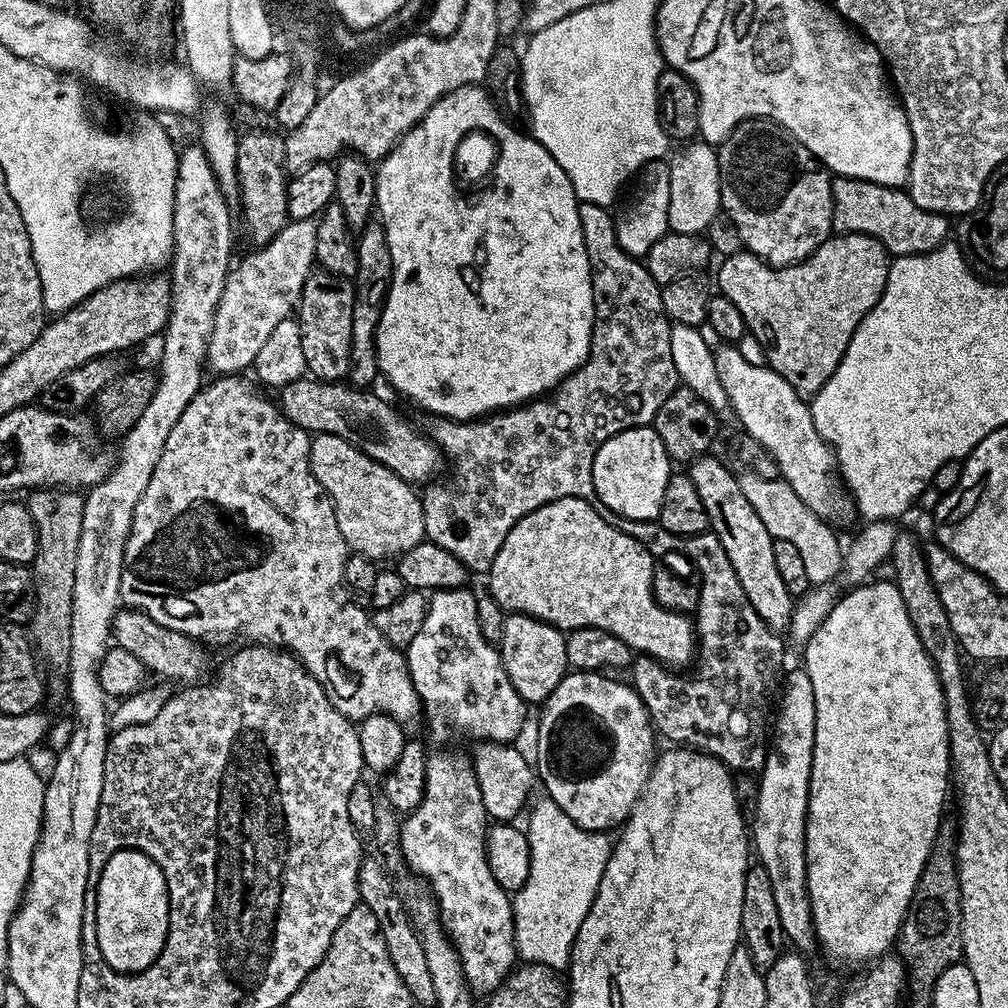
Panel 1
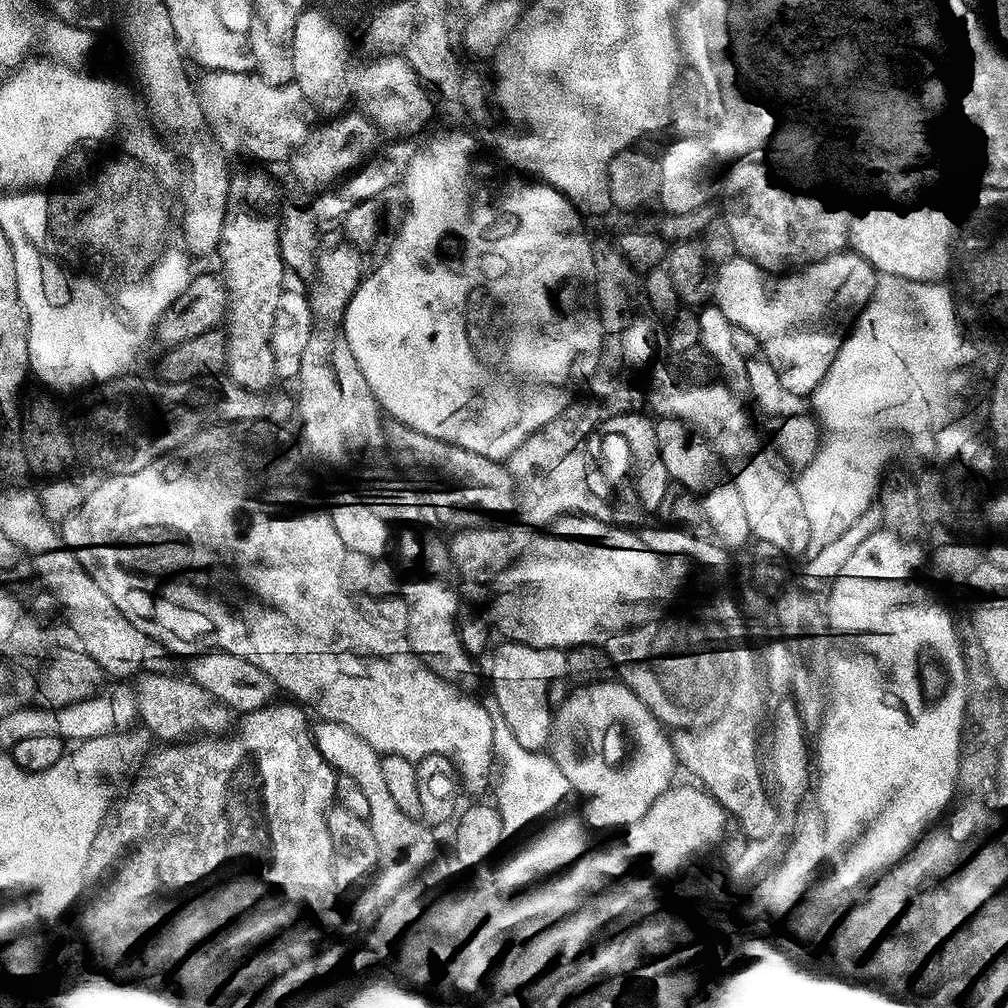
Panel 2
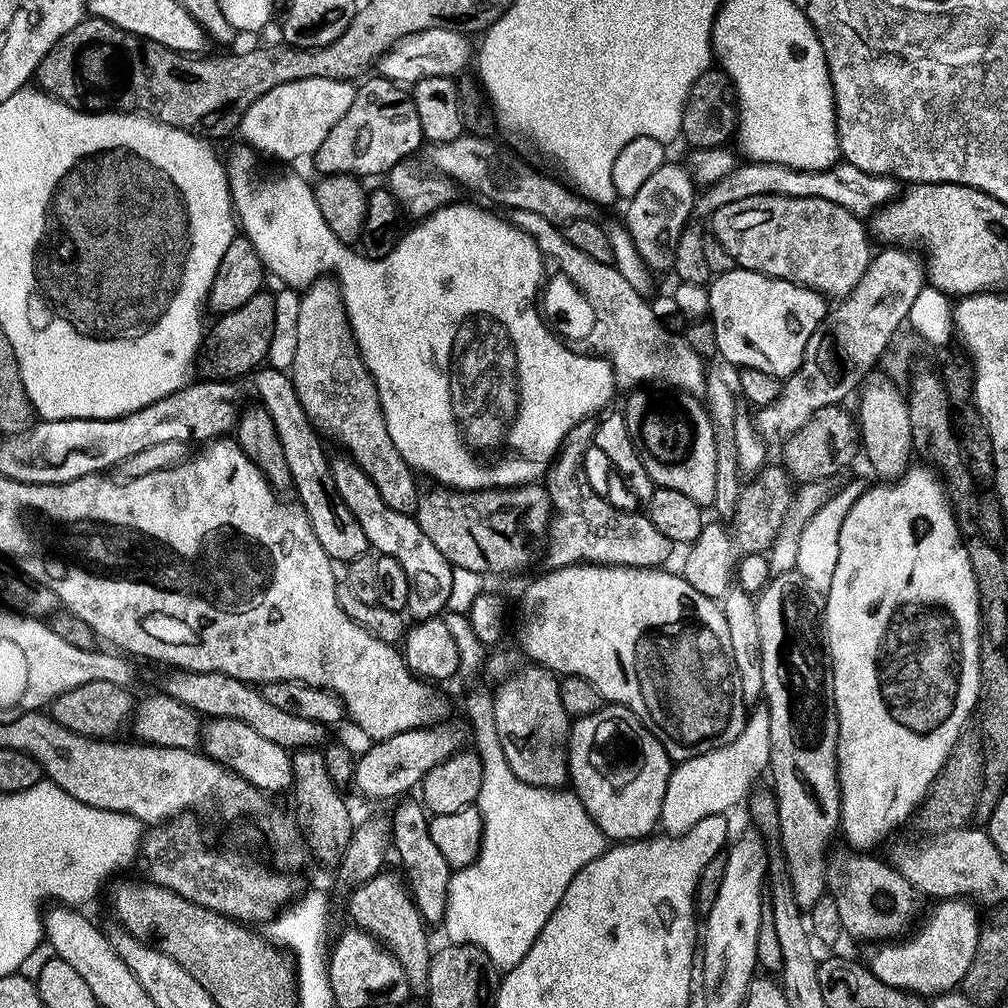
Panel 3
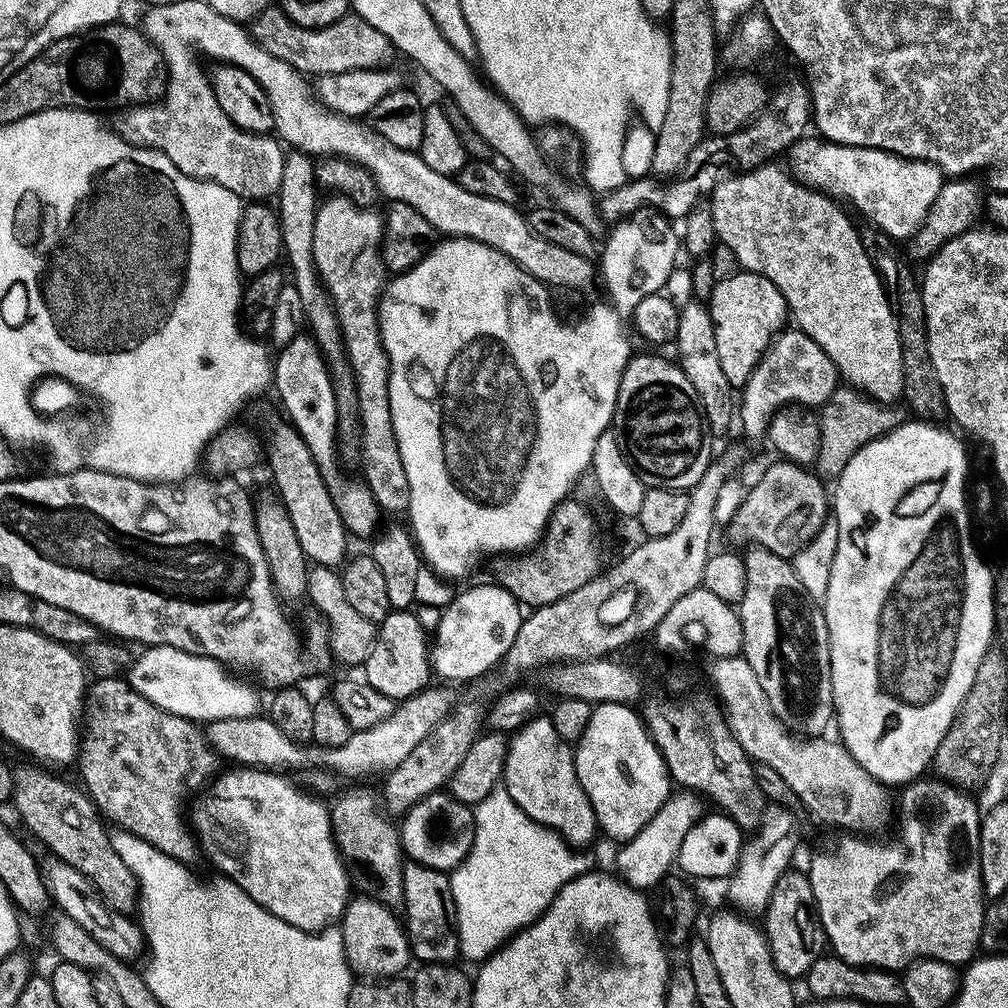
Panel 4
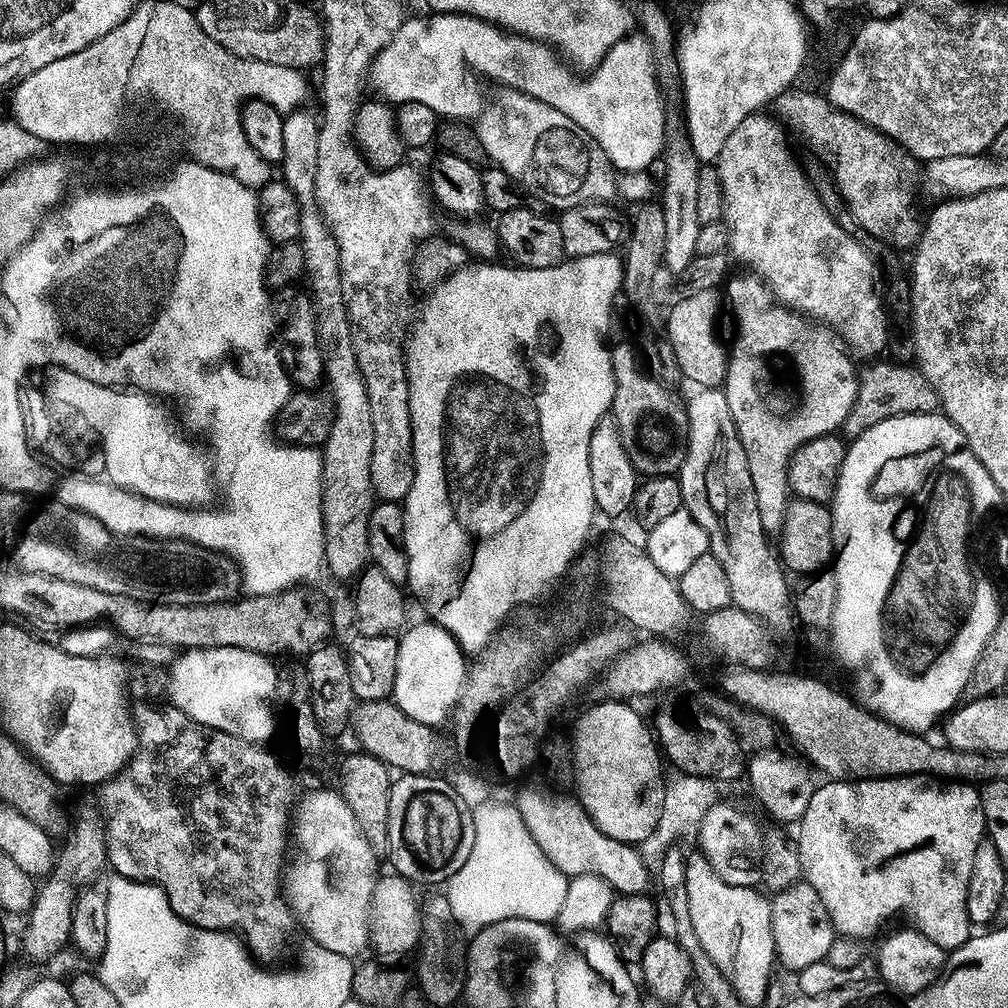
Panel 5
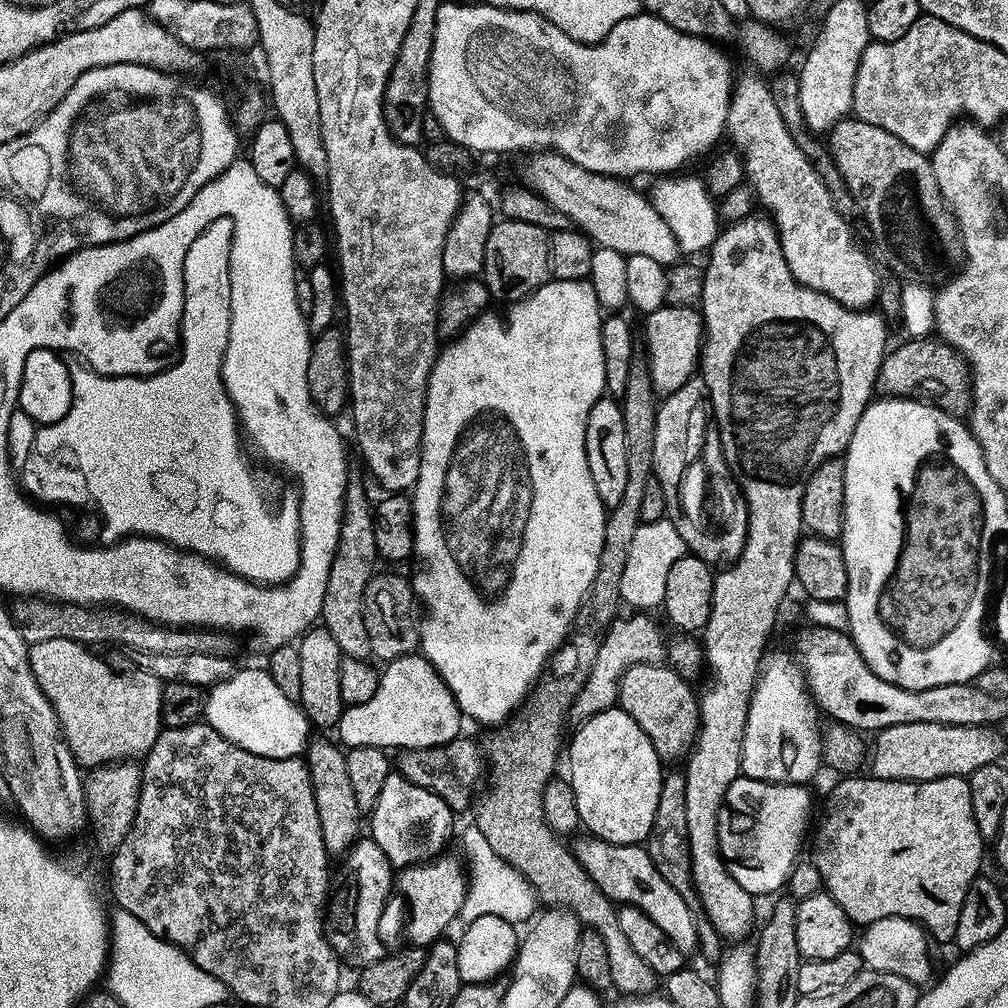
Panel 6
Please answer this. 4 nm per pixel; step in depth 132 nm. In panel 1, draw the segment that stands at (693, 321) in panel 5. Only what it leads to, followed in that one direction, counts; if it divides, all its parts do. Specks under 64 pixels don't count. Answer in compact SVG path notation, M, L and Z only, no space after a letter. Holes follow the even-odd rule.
M845 232L829 236L814 254L785 268L774 268L747 250L725 256L719 263L720 273L715 280L719 295L730 298L730 302L738 306L742 318L746 318L749 333L767 352L767 366L780 374L801 397L811 398L820 393L834 370L838 370L854 330L858 330L862 318L866 318L866 314L874 310L878 298L882 298L890 253L872 236Z

